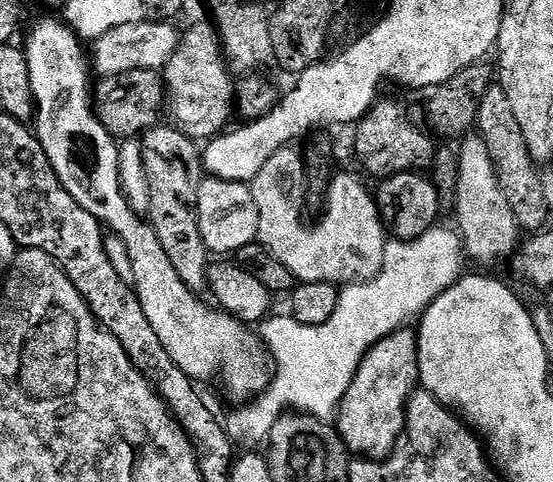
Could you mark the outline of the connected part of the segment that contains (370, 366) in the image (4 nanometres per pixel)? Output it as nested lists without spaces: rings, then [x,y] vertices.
[[[416,330],[394,331],[365,354],[335,419],[342,444],[349,446],[354,456],[380,461],[392,455],[405,434],[405,412],[420,377]]]

